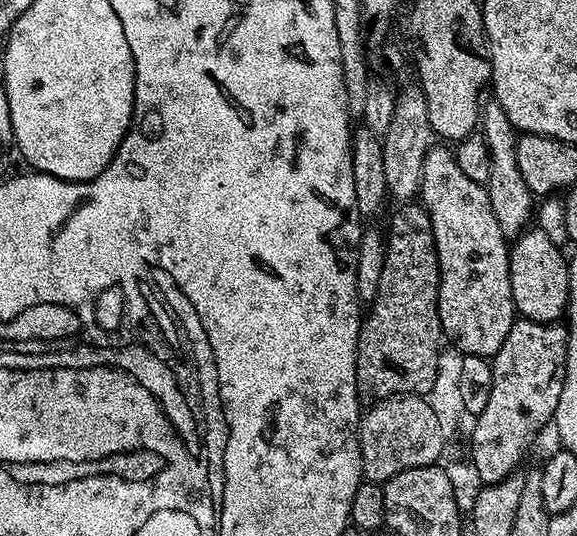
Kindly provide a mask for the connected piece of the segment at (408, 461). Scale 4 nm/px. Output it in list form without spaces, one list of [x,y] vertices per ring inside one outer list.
[[[407,395],[405,397],[389,397],[383,401],[375,401],[369,406],[370,410],[363,412],[358,427],[358,446],[362,456],[362,476],[367,481],[385,483],[390,481],[400,471],[408,471],[412,467],[424,467],[435,464],[442,453],[443,418],[438,418],[438,413],[426,402],[422,395]]]

